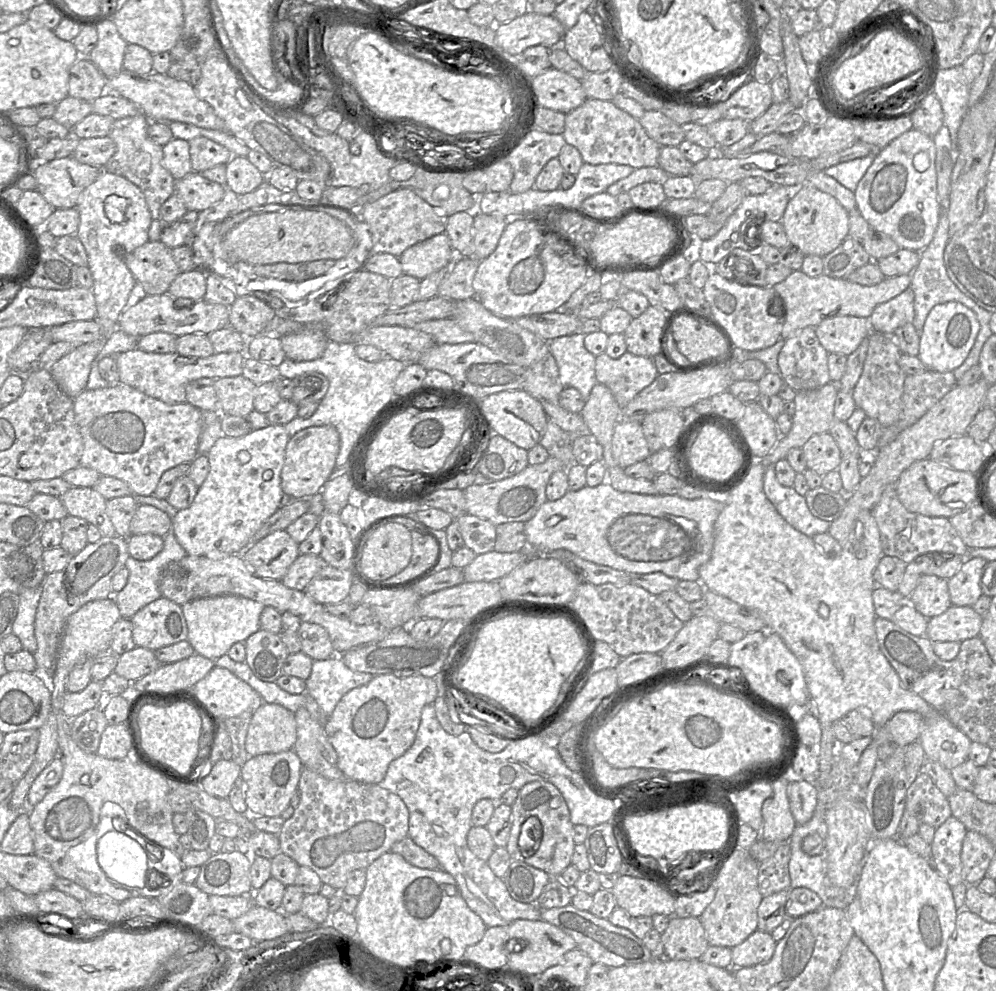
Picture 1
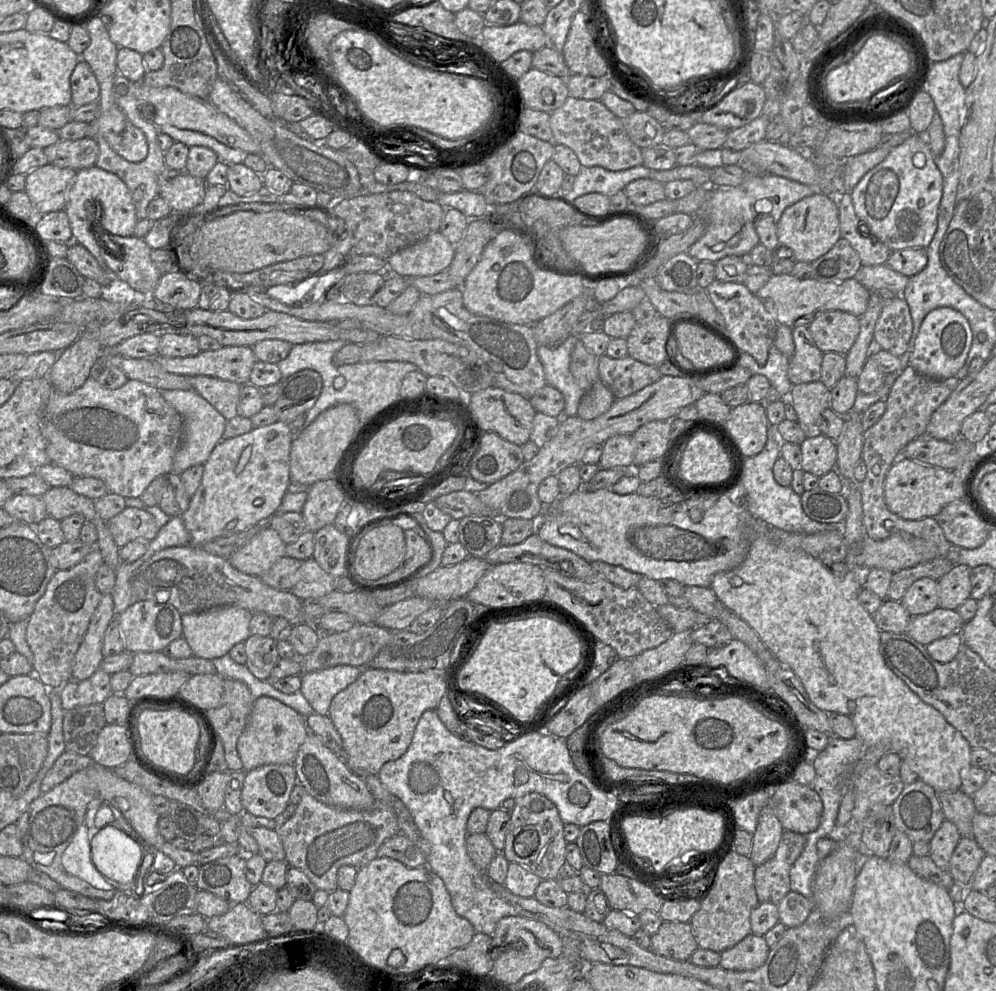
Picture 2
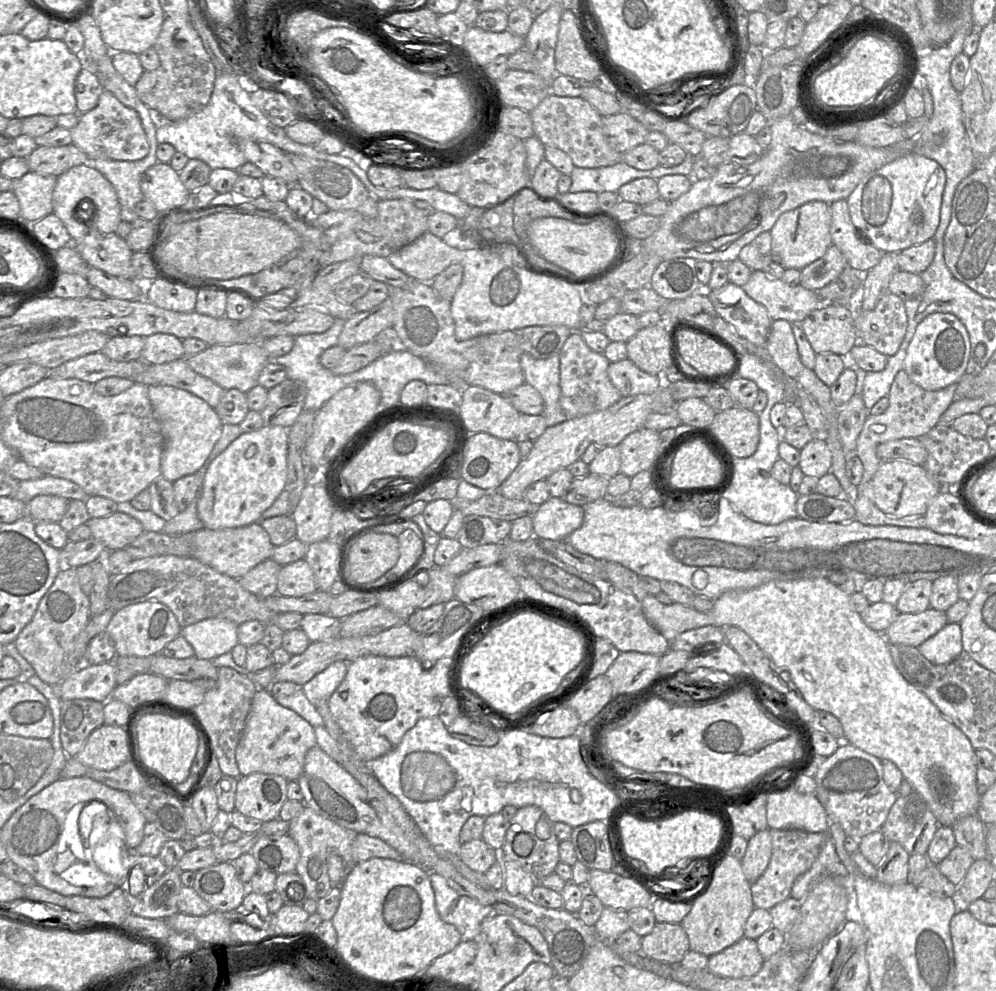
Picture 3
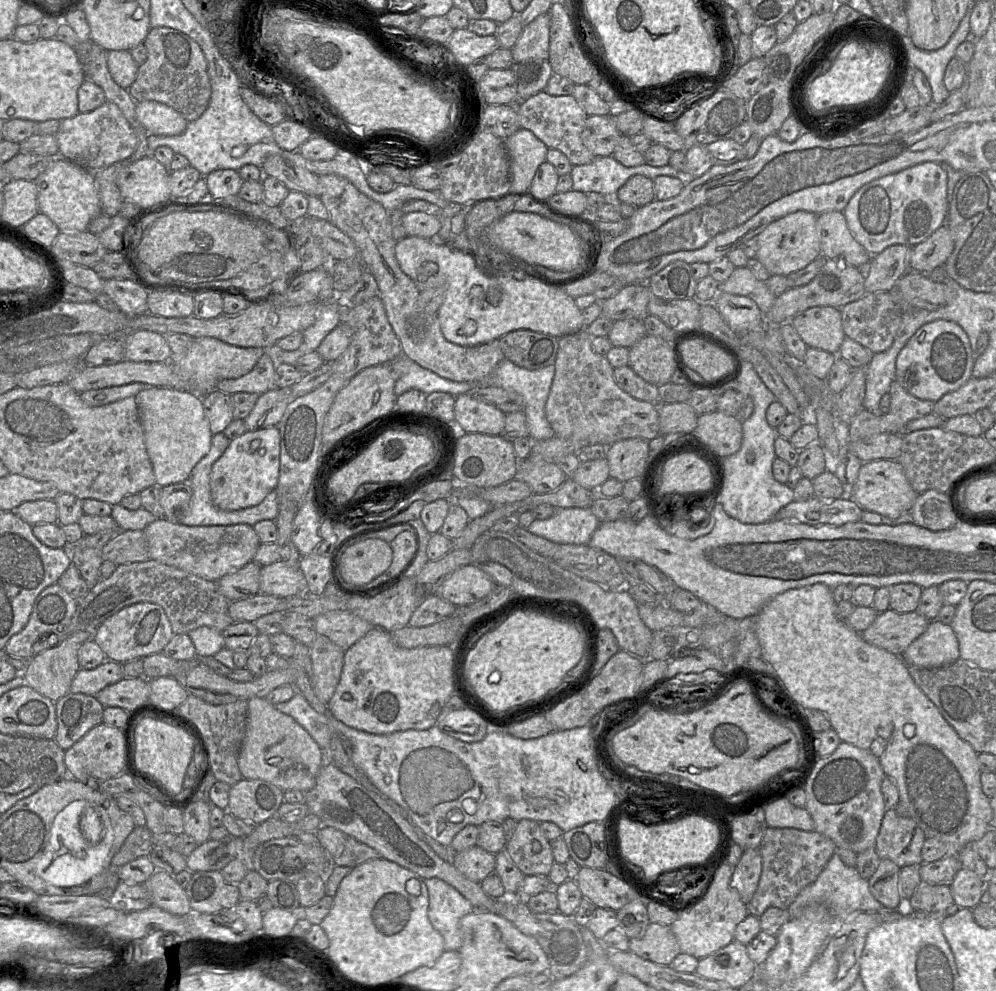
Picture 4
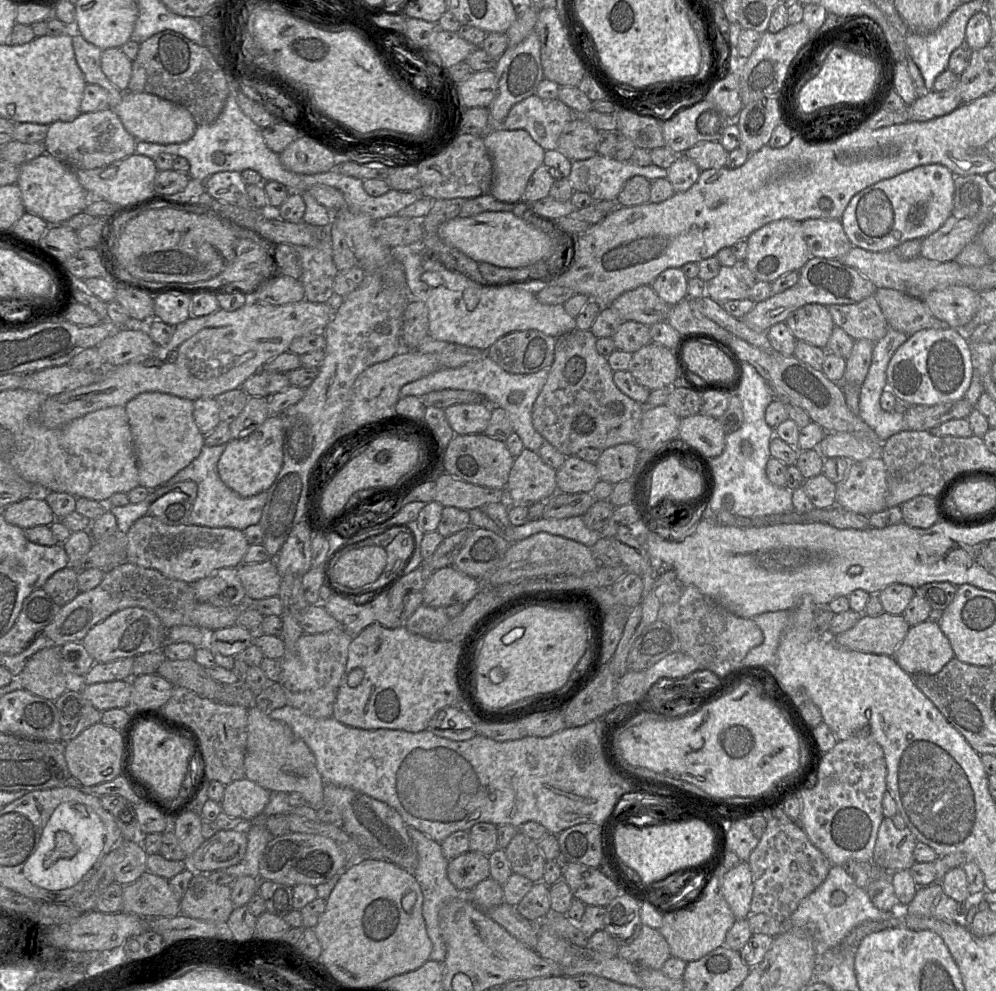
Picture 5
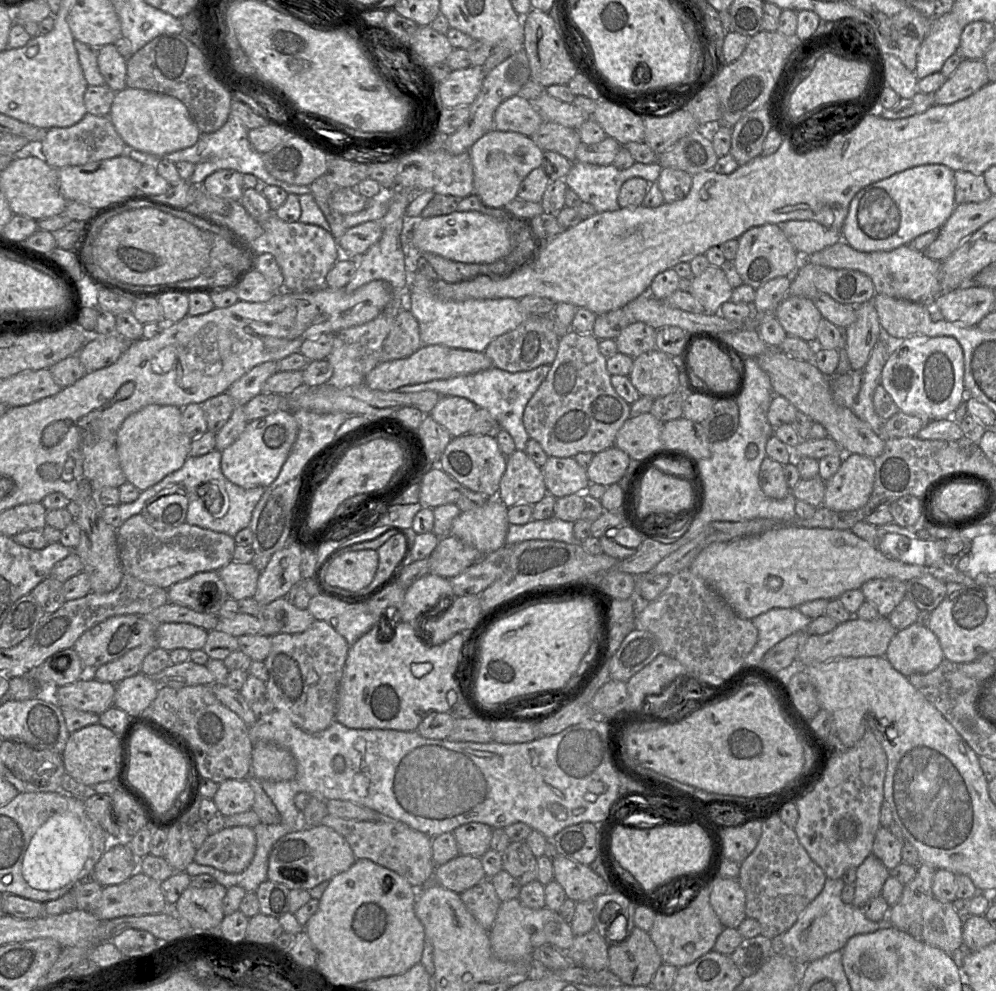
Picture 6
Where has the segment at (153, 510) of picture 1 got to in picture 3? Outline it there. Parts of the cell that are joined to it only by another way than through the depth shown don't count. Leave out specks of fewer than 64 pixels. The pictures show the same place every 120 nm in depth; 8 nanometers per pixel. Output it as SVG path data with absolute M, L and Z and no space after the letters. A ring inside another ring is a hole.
M118 511L106 517L90 518L85 524L107 551L124 549L144 531L137 519Z

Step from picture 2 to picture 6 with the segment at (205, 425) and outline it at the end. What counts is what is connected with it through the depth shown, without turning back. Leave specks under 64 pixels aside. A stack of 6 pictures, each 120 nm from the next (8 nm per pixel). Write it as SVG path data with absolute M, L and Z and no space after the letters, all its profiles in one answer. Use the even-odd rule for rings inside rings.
M150 404L129 415L116 433L116 449L121 469L127 479L140 491L161 481L168 474L177 471L189 457L193 439L187 435L182 423L182 408L174 405Z

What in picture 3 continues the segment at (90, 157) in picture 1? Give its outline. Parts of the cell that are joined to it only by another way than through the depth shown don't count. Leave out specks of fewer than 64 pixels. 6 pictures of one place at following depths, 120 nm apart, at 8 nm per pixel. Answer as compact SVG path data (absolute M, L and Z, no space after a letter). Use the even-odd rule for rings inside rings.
M74 144L37 146L27 157L29 170L39 174L59 176L70 168L90 163L88 156Z

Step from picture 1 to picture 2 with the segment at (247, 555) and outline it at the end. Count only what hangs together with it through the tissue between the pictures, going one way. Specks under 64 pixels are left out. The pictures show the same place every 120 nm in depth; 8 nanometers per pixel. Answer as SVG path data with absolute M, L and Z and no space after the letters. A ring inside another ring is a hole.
M267 524L245 545L239 548L228 561L242 573L260 577L281 557L286 556L287 544Z

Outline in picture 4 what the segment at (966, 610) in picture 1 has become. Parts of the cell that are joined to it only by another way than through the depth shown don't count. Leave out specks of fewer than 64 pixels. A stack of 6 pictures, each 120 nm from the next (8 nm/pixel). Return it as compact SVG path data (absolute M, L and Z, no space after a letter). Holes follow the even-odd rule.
M888 609L878 613L861 636L872 645L902 656L908 646L925 632L930 622L916 611L898 613Z

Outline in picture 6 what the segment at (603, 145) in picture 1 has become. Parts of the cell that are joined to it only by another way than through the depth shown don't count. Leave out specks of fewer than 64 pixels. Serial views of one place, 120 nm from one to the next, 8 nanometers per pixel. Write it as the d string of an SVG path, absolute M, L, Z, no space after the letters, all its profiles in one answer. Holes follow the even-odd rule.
M516 95L498 106L493 116L493 129L531 137L543 122L544 119L531 101Z

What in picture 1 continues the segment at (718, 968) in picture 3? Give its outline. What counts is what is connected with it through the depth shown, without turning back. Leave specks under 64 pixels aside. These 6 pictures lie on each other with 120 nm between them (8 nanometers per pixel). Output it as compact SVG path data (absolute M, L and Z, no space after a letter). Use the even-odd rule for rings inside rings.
M759 929L754 931L741 944L732 948L731 969L767 963L773 957L776 945L771 933Z

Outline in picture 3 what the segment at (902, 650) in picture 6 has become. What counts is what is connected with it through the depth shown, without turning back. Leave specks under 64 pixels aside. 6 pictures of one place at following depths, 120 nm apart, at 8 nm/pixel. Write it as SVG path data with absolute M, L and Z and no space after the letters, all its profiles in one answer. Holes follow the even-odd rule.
M948 623L917 648L933 664L947 664L953 661L963 652L960 624Z

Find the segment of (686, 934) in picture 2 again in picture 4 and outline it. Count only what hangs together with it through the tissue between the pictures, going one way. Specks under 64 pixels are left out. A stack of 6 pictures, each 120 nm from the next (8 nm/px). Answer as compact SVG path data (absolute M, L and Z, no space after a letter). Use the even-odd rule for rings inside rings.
M650 923L642 938L631 939L629 951L659 965L669 966L681 953L671 926Z

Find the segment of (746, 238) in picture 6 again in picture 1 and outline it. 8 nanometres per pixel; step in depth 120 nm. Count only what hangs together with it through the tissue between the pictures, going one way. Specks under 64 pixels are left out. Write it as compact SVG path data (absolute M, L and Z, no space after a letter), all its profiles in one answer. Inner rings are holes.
M810 184L793 190L781 222L791 244L804 255L825 256L849 235L849 212L832 195Z

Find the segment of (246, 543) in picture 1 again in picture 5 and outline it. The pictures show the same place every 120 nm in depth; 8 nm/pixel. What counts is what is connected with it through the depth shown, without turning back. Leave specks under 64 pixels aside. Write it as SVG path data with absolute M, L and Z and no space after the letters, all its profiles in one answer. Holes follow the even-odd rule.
M270 415L249 436L231 439L221 455L217 470L226 486L243 497L267 491L276 480L283 464L283 424L279 415Z

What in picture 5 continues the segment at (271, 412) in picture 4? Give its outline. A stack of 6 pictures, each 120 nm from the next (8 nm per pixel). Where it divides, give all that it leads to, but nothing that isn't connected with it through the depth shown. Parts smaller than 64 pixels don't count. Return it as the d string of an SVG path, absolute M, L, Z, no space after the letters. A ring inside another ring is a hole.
M250 397L242 412L230 423L232 439L249 436L270 416L267 397Z

